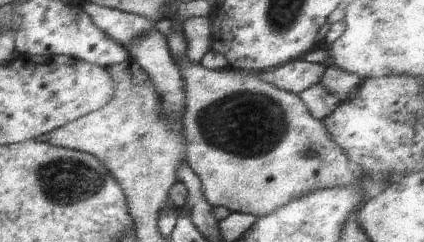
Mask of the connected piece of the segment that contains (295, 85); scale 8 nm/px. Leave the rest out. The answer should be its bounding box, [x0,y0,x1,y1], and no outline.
[270,58,327,94]

